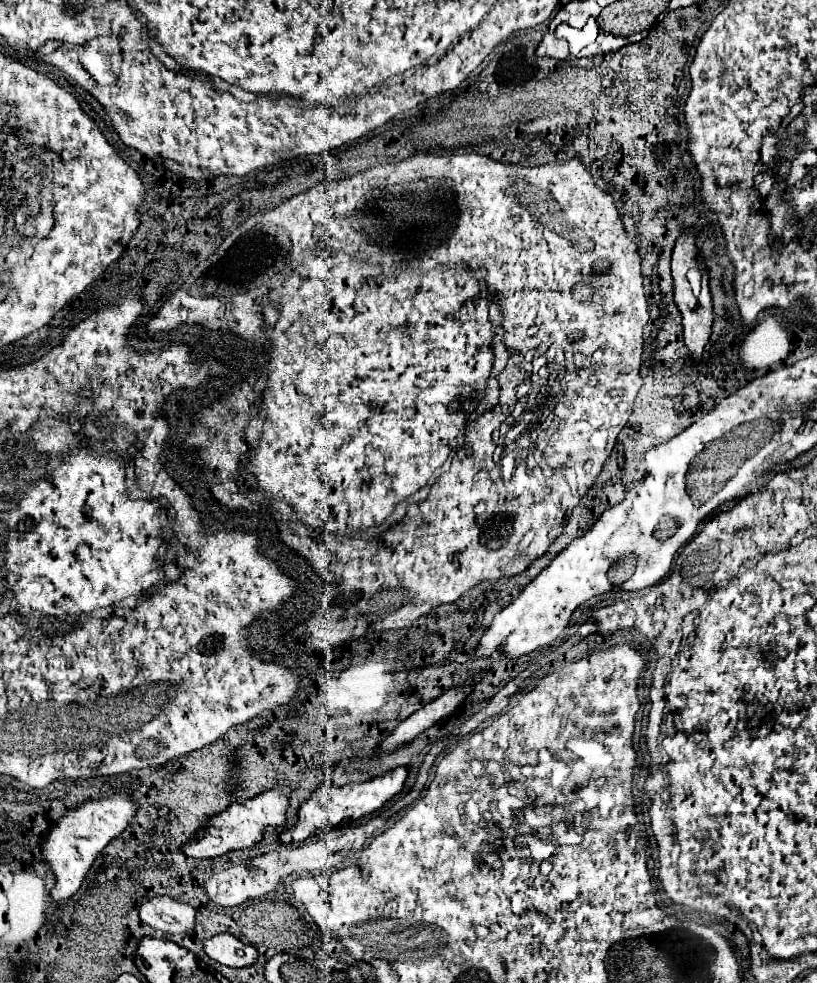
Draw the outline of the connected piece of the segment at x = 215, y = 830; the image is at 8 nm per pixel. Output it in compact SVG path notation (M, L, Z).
M280 779L272 789L264 791L264 793L260 793L260 795L256 795L244 803L230 805L226 811L214 815L210 819L208 827L198 833L198 839L194 839L186 847L182 847L182 851L190 857L204 859L204 857L218 857L218 855L224 855L224 853L234 851L234 849L246 849L246 847L260 843L268 827L274 827L274 829L286 827L286 821L288 821L286 811L288 811L290 795L294 791L296 791L296 787L290 781Z

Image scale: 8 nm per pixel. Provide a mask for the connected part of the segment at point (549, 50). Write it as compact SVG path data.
M554 25L544 33L544 39L536 47L538 57L552 57L552 59L568 59L568 43L564 39L554 37Z

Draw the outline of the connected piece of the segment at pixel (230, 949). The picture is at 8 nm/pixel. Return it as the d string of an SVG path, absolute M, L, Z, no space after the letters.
M220 933L212 939L206 939L204 951L210 959L228 967L248 967L254 965L258 959L258 951L252 945L242 943L230 933Z

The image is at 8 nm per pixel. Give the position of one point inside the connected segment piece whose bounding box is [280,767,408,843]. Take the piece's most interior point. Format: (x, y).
(332, 805)

